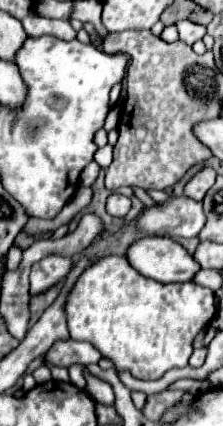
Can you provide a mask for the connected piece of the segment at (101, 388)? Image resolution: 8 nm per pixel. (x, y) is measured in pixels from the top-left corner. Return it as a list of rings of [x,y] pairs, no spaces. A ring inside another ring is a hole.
[[[84,366],[84,378],[86,378],[86,382],[88,382],[86,392],[88,392],[96,402],[108,404],[108,406],[114,404],[114,398],[116,398],[116,396],[114,396],[114,390],[112,390],[112,386],[110,386],[108,382],[102,382],[102,380],[98,380],[96,376],[92,376],[86,366]]]

